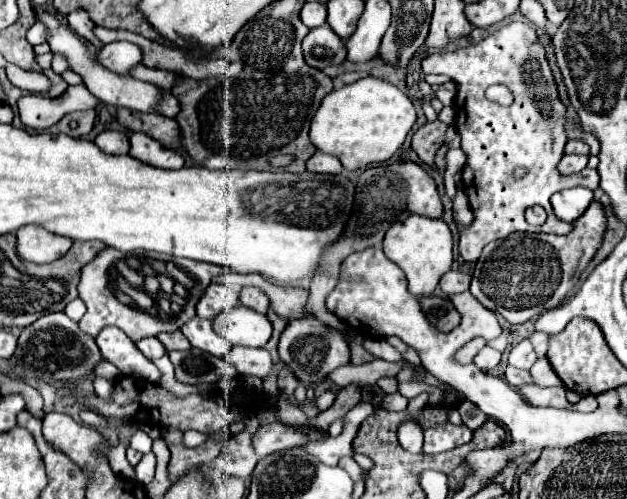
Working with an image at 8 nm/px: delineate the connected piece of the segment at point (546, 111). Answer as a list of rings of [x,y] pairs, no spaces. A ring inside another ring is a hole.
[[[511,23],[495,33],[491,33],[487,39],[483,39],[477,45],[467,45],[455,51],[439,51],[433,55],[427,55],[423,59],[423,73],[441,73],[451,77],[457,83],[457,97],[455,97],[455,125],[461,135],[461,149],[467,155],[467,163],[463,167],[463,191],[469,199],[469,205],[475,213],[475,221],[469,229],[461,231],[459,241],[459,253],[465,261],[477,261],[483,247],[495,239],[501,239],[513,231],[537,231],[537,233],[553,233],[553,235],[567,235],[573,225],[565,223],[555,217],[551,209],[550,198],[554,193],[569,187],[587,187],[597,189],[599,187],[599,173],[596,169],[586,167],[577,175],[559,175],[557,163],[563,155],[565,147],[565,127],[563,127],[563,115],[565,107],[559,101],[557,85],[551,75],[549,63],[545,59],[545,49],[541,47],[537,33],[527,23]],[[493,83],[505,83],[513,95],[515,101],[509,107],[501,107],[497,103],[491,103],[485,97],[485,89]],[[517,165],[525,165],[529,173],[523,179],[513,179],[513,169]],[[531,205],[543,205],[547,211],[547,221],[539,227],[533,227],[525,221],[525,209]]]

